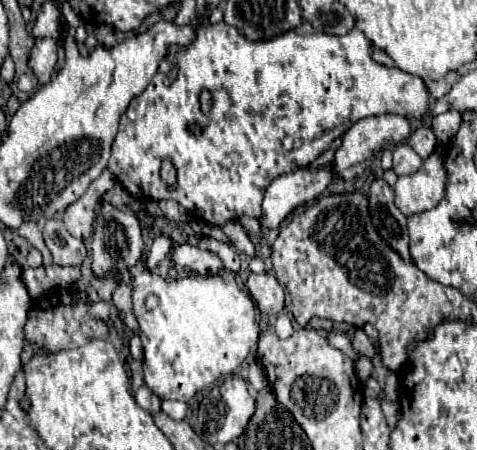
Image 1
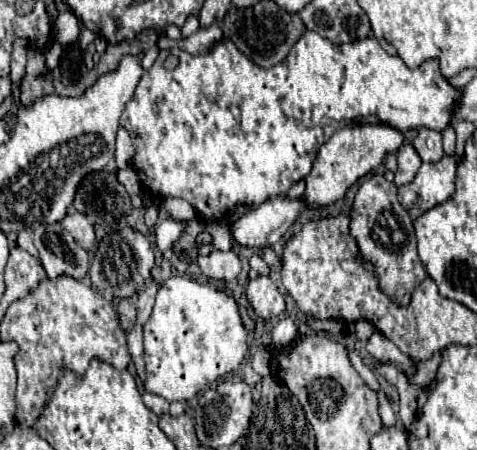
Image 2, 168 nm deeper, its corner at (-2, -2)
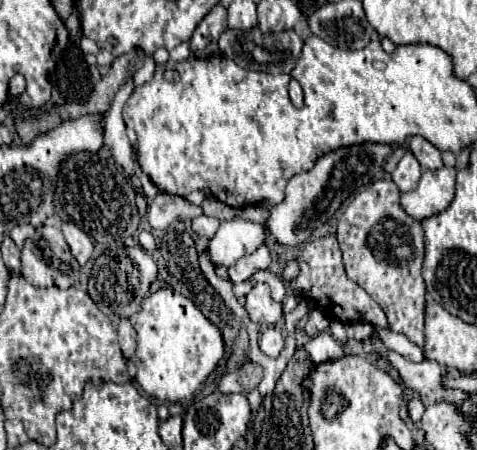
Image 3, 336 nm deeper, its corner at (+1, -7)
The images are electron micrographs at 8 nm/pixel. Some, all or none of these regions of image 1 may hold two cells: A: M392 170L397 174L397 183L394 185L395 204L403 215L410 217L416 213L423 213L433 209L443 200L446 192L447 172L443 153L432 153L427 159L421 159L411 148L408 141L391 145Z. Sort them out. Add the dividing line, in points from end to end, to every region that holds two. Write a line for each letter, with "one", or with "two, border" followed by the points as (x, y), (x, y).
A: two, border (424, 159), (414, 172), (398, 176)

